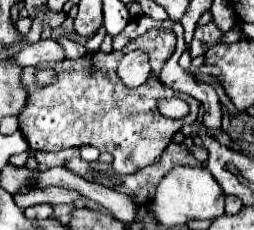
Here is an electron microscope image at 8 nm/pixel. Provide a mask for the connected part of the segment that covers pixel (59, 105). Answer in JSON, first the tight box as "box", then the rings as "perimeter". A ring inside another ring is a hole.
{"box":[18,28,200,174],"perimeter":[[[154,28],[118,52],[110,54],[88,52],[78,60],[52,62],[50,68],[56,72],[56,82],[42,88],[34,78],[36,68],[26,68],[22,80],[28,90],[28,104],[18,116],[18,122],[20,122],[20,132],[28,140],[30,148],[44,152],[60,152],[66,148],[74,146],[78,148],[90,144],[96,146],[100,152],[110,152],[114,156],[112,166],[118,174],[134,174],[134,170],[150,166],[150,162],[158,162],[162,150],[166,148],[166,144],[170,144],[172,136],[184,124],[196,122],[200,110],[200,102],[196,98],[164,86],[158,78],[162,66],[174,52],[174,46],[176,38],[172,30]],[[130,50],[146,52],[152,66],[148,82],[144,82],[138,88],[124,86],[122,80],[116,76],[118,60]],[[160,98],[186,100],[190,104],[190,114],[180,120],[162,116],[156,106]]]}

